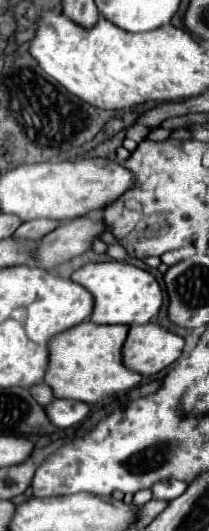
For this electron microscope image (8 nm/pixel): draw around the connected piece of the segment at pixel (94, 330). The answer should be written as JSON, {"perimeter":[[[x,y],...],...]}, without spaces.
{"perimeter":[[[88,320],[80,326],[72,326],[72,330],[56,334],[56,338],[48,342],[48,376],[44,376],[44,382],[52,388],[54,398],[96,404],[136,388],[142,382],[142,376],[124,368],[120,360],[120,348],[126,340],[126,330],[128,326],[122,324],[100,326]]]}

